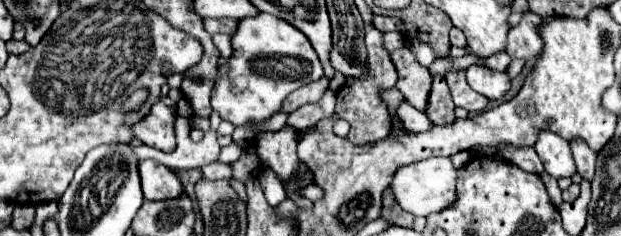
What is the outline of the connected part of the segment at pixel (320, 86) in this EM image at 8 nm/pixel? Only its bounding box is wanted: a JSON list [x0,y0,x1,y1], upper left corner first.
[281,75,329,113]

